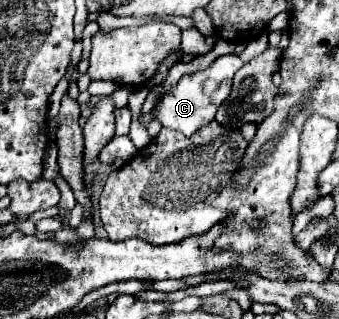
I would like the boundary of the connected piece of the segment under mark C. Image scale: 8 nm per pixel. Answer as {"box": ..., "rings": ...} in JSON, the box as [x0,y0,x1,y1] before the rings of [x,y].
{"box":[139,54,243,136],"rings":[[[227,54],[227,56],[217,58],[205,70],[199,70],[199,72],[183,76],[177,82],[177,86],[173,86],[167,94],[163,94],[163,98],[159,100],[159,104],[151,112],[139,116],[139,122],[147,128],[151,120],[157,120],[161,126],[177,130],[177,132],[183,132],[185,136],[195,134],[201,126],[209,124],[215,118],[215,112],[227,100],[227,96],[231,92],[231,80],[233,80],[235,72],[241,66],[243,66],[243,62],[239,60],[239,56]]]}

